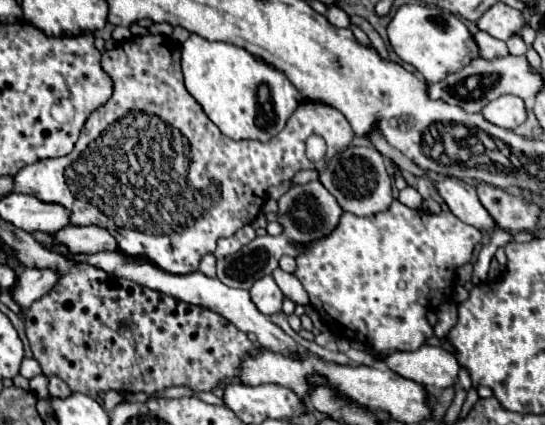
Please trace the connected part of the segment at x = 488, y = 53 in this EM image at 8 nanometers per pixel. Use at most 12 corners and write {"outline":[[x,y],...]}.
{"outline":[[477,32],[479,56],[493,60],[509,54],[505,42]]}

